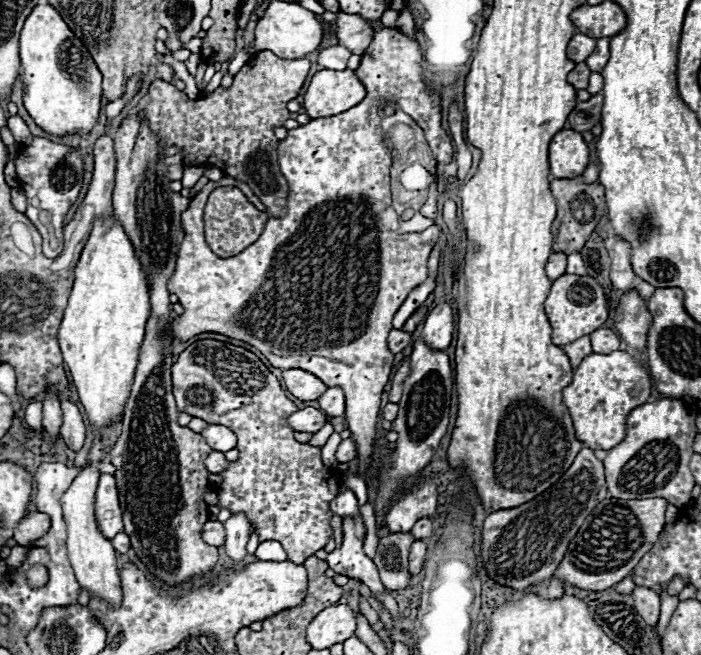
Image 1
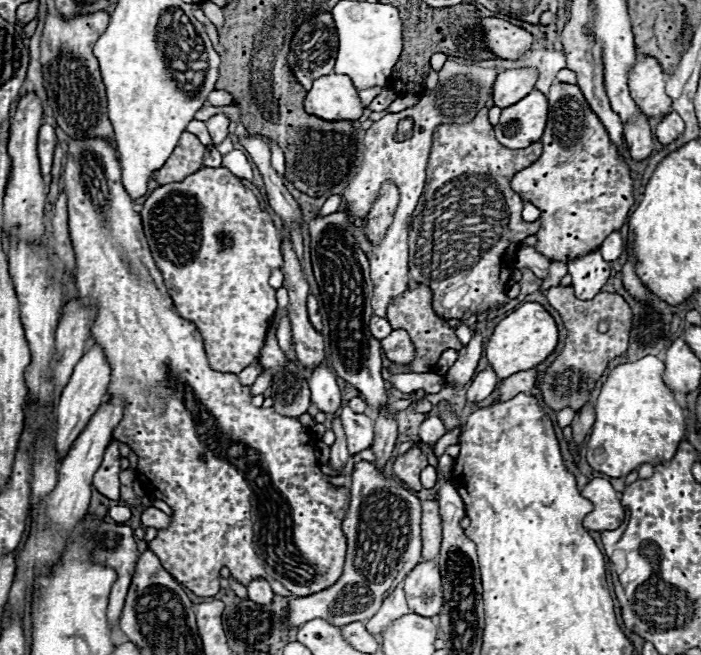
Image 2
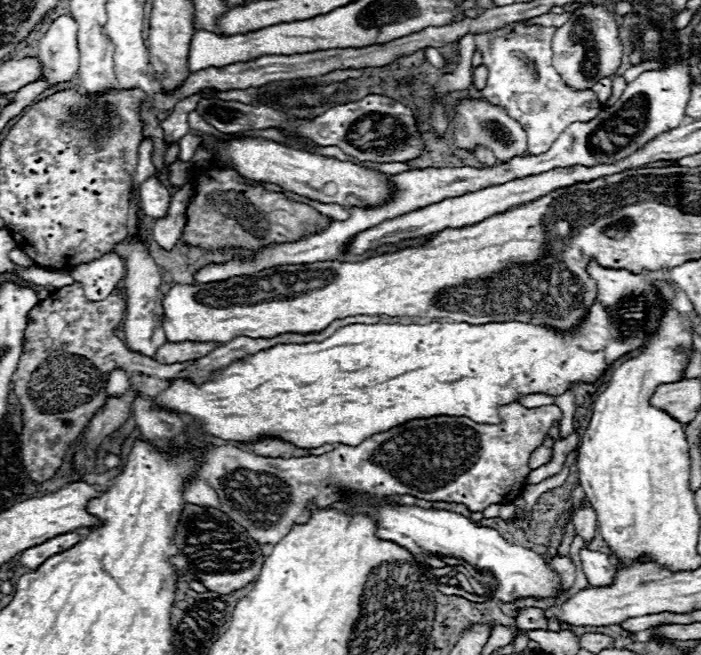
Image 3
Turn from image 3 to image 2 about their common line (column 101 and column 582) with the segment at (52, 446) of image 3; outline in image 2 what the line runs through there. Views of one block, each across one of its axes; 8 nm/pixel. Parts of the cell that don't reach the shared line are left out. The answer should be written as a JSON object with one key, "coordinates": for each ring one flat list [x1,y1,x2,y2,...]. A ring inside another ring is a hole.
{"coordinates":[[552,286,546,292,546,298,550,302,550,306,554,310,558,310,558,314,562,316,568,336,566,336,564,348,556,356,556,360,544,372,538,374,536,388,540,390,542,400,548,408,580,410,590,400,592,388,598,382,598,378,604,374,608,364,628,350,628,338,630,338,630,328,632,328,632,310,620,294,610,294,610,292,600,292,592,300,578,300,574,296,572,286],[602,320,608,322,608,330,604,334,598,332,598,324]]}

